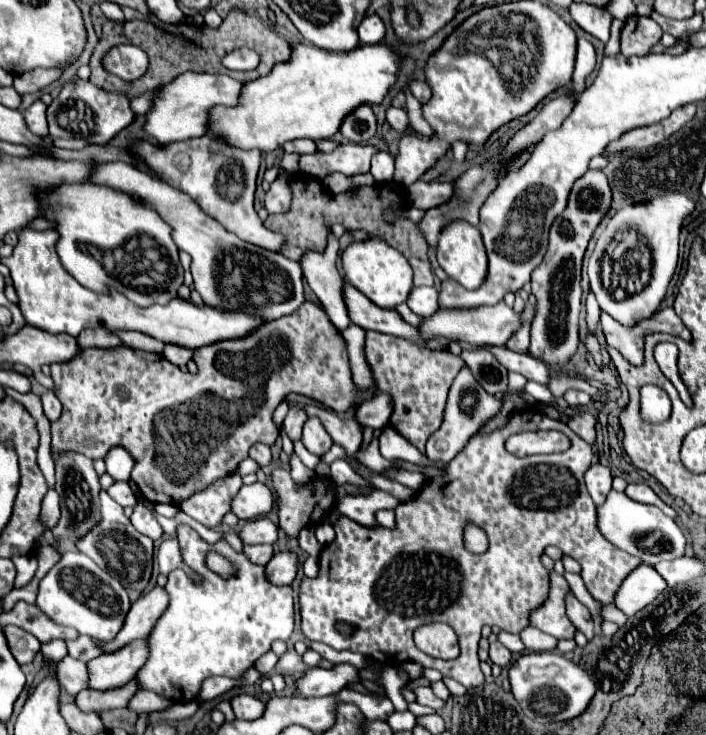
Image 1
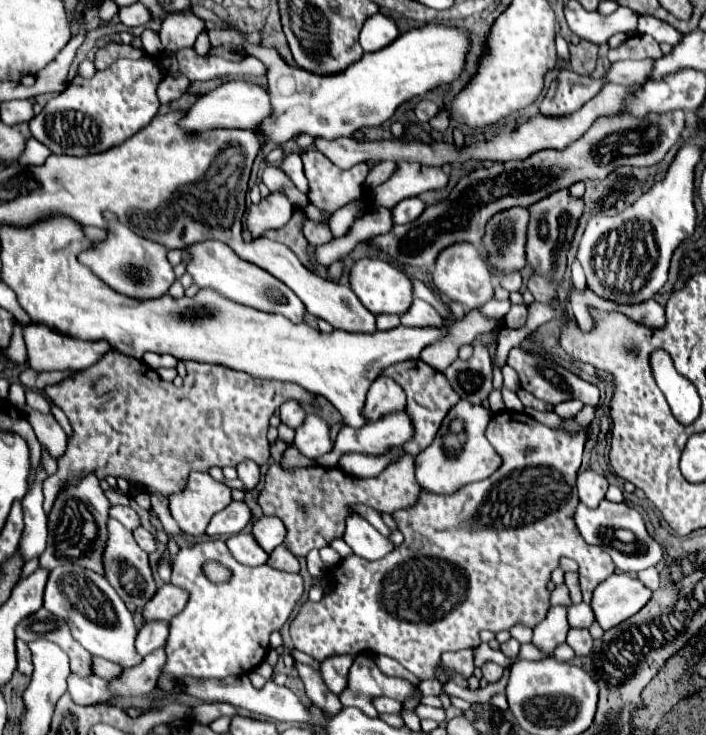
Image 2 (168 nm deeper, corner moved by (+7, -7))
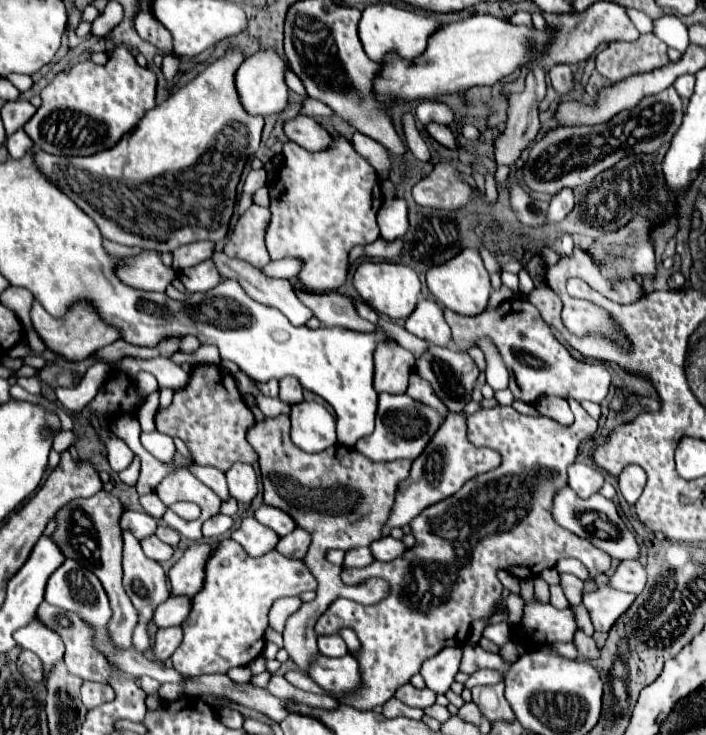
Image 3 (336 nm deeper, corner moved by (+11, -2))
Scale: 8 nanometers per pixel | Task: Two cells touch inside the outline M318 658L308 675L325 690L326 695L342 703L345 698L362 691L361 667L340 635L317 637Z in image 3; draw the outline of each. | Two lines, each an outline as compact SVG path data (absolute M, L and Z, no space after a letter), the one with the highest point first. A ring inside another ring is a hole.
M320 635L317 637L319 653L327 658L337 658L349 653L340 635Z
M318 653L308 675L337 703L362 691L361 667L351 653L337 658L327 658Z

